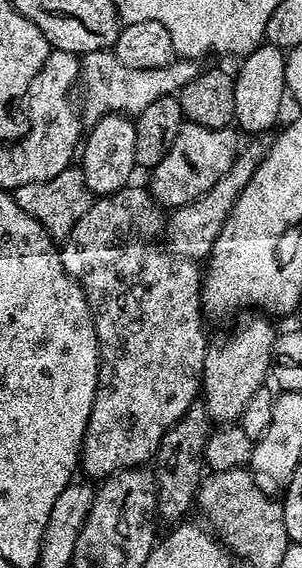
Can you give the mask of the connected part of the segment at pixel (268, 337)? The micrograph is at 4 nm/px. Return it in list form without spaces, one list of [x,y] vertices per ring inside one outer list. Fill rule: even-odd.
[[[255,315],[252,321],[239,325],[228,341],[208,344],[203,368],[201,404],[207,416],[215,423],[235,423],[243,416],[245,407],[253,395],[268,384],[271,372],[271,348],[277,336],[277,329],[270,325],[268,318]],[[267,320],[267,321],[266,321]]]

